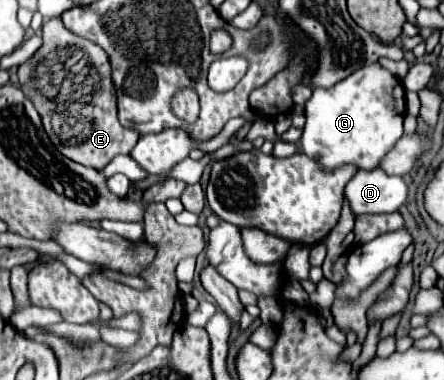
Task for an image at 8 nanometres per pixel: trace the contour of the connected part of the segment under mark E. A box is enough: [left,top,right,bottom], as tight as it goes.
[18,18,138,170]

